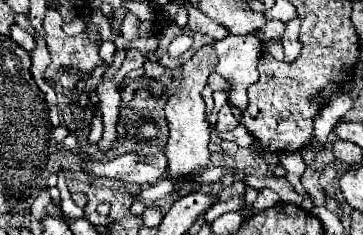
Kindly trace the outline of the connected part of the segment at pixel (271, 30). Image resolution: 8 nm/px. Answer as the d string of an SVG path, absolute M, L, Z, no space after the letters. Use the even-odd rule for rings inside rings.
M272 19L272 21L266 23L266 29L262 31L262 39L266 39L266 41L268 39L280 39L282 33L284 33L284 23Z

